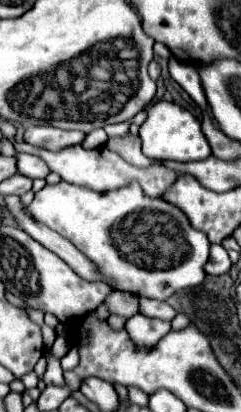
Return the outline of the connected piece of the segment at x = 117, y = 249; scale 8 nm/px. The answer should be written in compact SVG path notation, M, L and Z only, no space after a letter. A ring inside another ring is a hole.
M59 182L53 186L47 184L43 190L35 194L33 202L27 206L27 212L33 220L43 222L51 230L71 240L79 250L83 250L87 258L95 260L95 264L99 264L99 270L105 276L111 276L119 284L119 290L123 292L131 292L135 296L147 296L155 300L167 300L175 290L199 286L205 278L203 266L209 258L209 246L211 246L207 236L191 228L187 216L183 216L179 208L163 202L161 198L151 200L143 196L139 184L131 184L127 188L111 190L105 194L95 192L87 186L77 186L67 182Z

